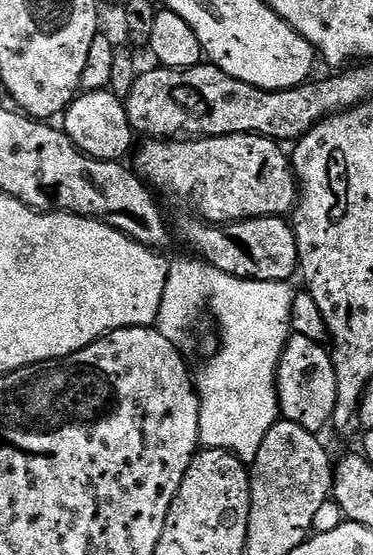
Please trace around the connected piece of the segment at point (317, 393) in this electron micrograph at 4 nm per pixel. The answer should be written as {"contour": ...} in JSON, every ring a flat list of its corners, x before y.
{"contour":[[293,334,285,345,277,369,277,409,280,417,291,424,299,424,299,428,304,430,321,432,333,421,336,399,337,381,332,353,322,343]]}

